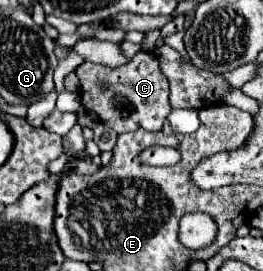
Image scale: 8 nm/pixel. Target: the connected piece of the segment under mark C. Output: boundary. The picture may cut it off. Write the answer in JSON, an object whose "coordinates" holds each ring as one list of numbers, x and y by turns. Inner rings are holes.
{"coordinates":[[139,52,133,56,129,64,123,68,107,68,93,62,85,62,75,70,81,82,81,102,85,108,97,112,99,120,113,128,117,134,133,132,133,130,161,130,167,114,171,112,169,106,169,80,159,68,157,56,151,52],[97,80,109,84,105,92,97,86]]}

